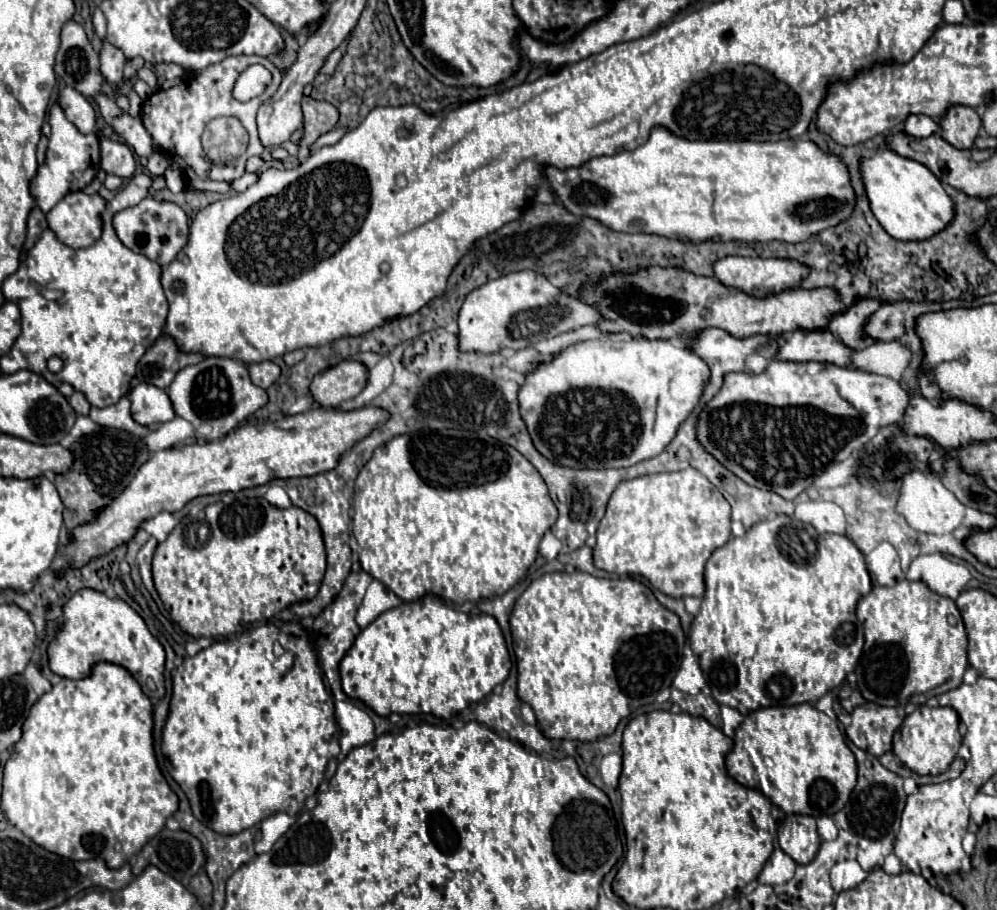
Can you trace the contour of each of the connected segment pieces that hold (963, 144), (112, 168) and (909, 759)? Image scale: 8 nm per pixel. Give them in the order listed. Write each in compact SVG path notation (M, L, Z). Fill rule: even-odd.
M955 105L947 111L945 119L941 119L941 137L957 149L971 149L979 137L981 125L981 117L973 107Z
M101 139L101 169L119 175L123 179L133 177L135 173L135 157L133 151L127 147L127 143L113 141L113 139Z
M921 705L911 715L905 717L899 735L893 741L893 753L901 759L905 767L919 775L937 775L943 773L951 761L957 757L961 747L959 733L959 715L951 707L929 707Z

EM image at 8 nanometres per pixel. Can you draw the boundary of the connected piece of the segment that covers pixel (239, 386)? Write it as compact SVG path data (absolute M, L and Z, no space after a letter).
M205 357L203 361L181 369L175 375L173 383L169 385L167 393L173 401L173 409L179 417L187 419L195 427L207 425L211 429L211 433L199 433L205 439L225 437L243 419L253 415L261 407L265 407L269 401L267 391L253 385L245 365L241 365L233 359L219 359L219 357Z

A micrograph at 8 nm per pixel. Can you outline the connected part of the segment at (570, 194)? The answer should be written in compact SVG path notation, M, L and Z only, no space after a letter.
M655 127L651 131L651 137L647 143L639 145L635 151L623 151L615 153L609 157L595 157L583 167L575 169L545 169L547 181L553 185L557 199L575 215L589 215L593 219L599 219L603 225L611 227L613 231L623 231L623 233L653 233L653 235L663 235L669 239L677 241L691 241L691 243L701 243L701 241L787 241L787 243L801 243L807 241L811 235L821 233L823 229L835 227L841 221L849 219L855 211L855 191L851 187L851 177L849 169L843 163L839 155L825 153L817 143L813 141L803 141L803 139L785 139L785 141L775 141L775 143L755 143L755 141L687 141L671 135L663 127Z

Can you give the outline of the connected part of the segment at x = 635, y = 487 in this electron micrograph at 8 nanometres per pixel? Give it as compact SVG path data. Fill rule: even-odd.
M693 467L621 481L597 529L595 567L617 575L641 575L669 597L701 597L705 561L731 537L729 515L727 499Z

